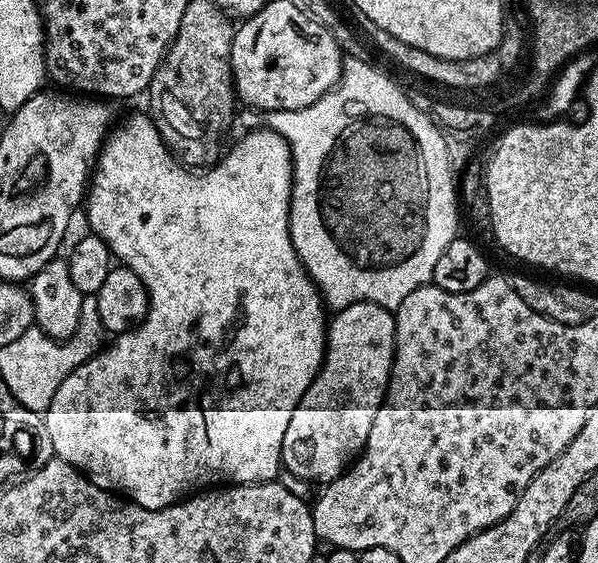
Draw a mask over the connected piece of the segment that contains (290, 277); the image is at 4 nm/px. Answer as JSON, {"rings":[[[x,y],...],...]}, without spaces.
{"rings":[[[149,113],[134,114],[117,126],[118,123],[107,133],[102,149],[98,151],[96,169],[88,179],[88,189],[84,195],[84,210],[86,206],[86,218],[90,221],[89,229],[93,234],[108,244],[111,255],[121,265],[140,276],[150,297],[150,311],[136,329],[117,335],[93,358],[72,371],[60,384],[60,388],[56,388],[52,404],[44,412],[48,436],[52,436],[54,457],[82,471],[101,490],[117,492],[137,506],[149,510],[162,510],[195,492],[219,484],[273,482],[282,466],[282,441],[284,432],[288,432],[288,420],[292,420],[292,412],[297,408],[298,401],[322,366],[328,329],[327,307],[317,286],[302,267],[302,261],[298,259],[290,239],[290,197],[294,183],[294,161],[290,155],[290,145],[269,128],[250,130],[209,169],[195,172],[183,166],[170,153],[169,146],[162,141]]]}

